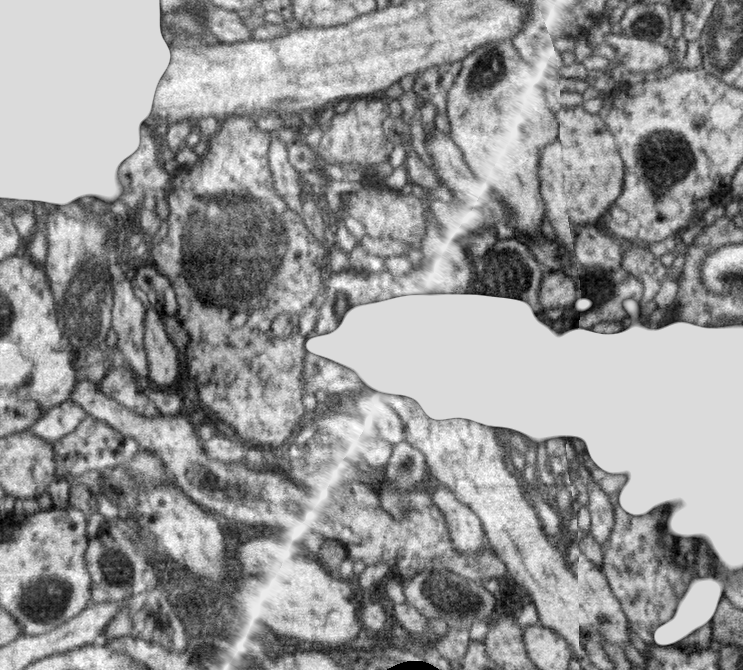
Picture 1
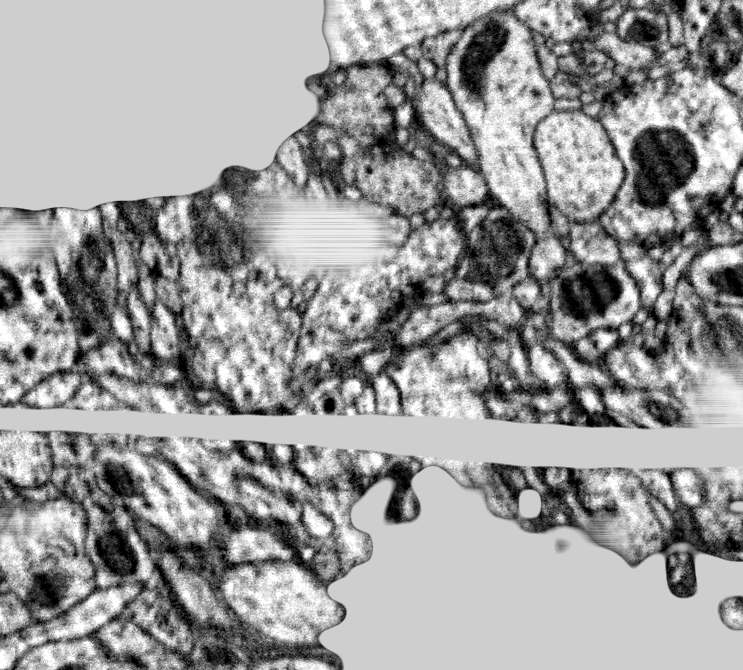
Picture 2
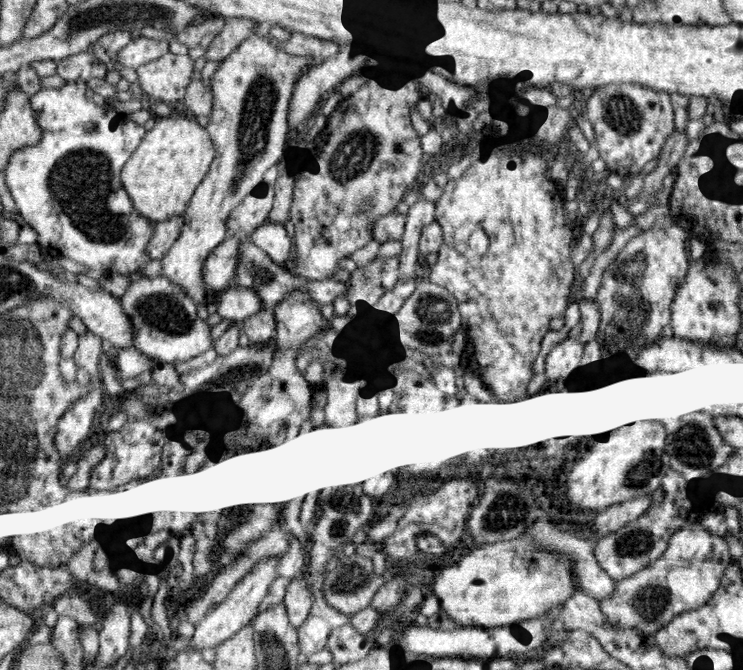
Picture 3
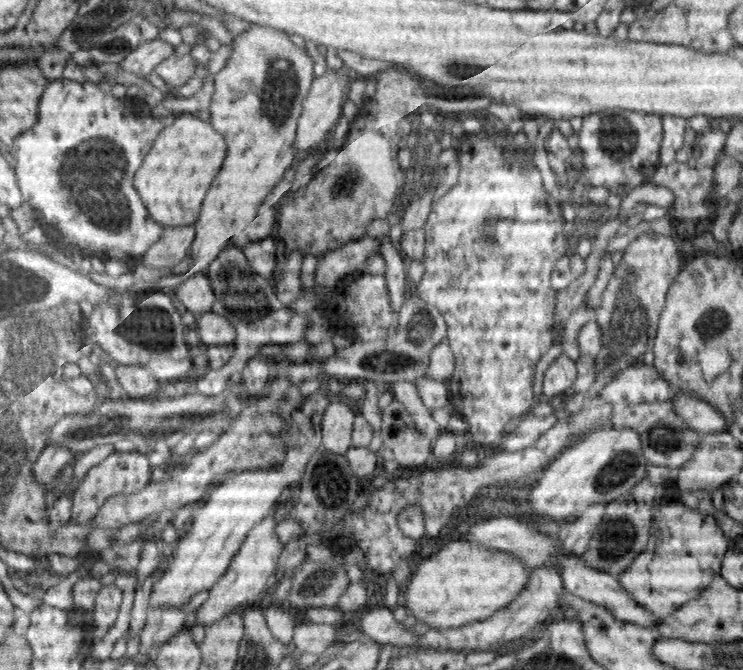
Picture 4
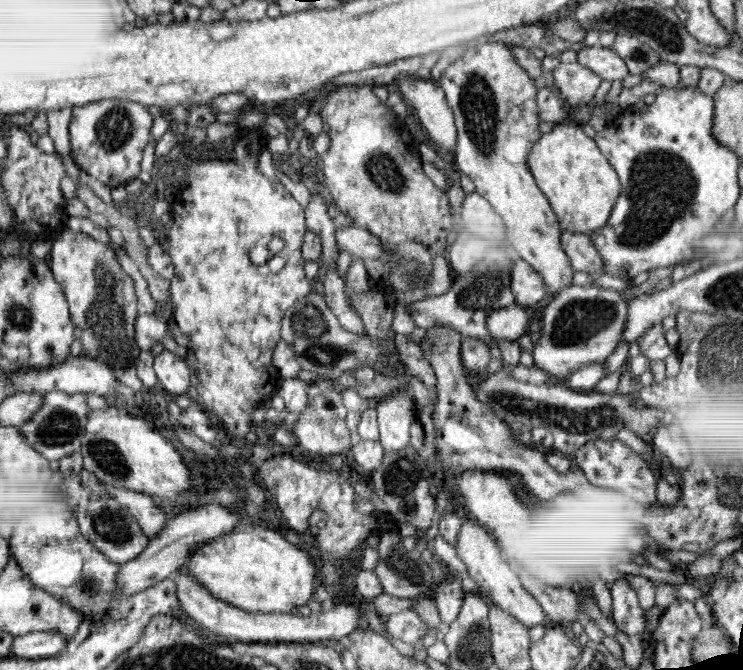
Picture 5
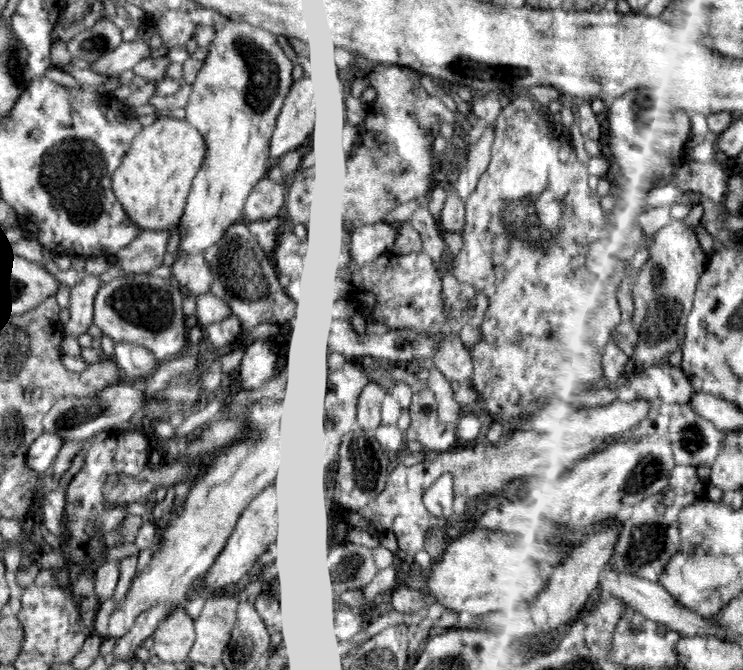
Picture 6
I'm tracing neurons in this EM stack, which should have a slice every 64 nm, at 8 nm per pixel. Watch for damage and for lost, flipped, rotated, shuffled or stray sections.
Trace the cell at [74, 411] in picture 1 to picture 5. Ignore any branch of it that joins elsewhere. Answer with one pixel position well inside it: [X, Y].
[17, 410]

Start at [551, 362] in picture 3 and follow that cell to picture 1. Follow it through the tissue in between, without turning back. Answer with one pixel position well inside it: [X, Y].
[162, 359]

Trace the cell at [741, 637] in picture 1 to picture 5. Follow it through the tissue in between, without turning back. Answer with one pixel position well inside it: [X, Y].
[711, 651]

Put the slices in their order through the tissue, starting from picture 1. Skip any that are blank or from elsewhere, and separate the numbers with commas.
1, 2, 6, 4, 5, 3

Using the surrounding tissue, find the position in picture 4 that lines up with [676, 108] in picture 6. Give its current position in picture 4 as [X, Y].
[656, 108]

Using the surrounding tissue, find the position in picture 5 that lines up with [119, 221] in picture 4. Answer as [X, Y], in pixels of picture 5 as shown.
[636, 230]

